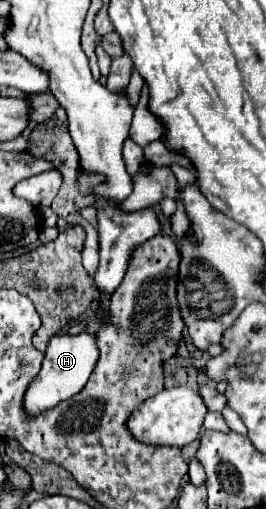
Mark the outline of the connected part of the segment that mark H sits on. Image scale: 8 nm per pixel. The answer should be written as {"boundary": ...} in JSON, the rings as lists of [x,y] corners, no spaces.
{"boundary":[[[80,332],[76,336],[72,334],[56,334],[54,338],[50,338],[46,354],[44,354],[44,362],[42,362],[42,370],[38,372],[38,376],[34,378],[34,382],[28,386],[26,390],[26,398],[24,398],[24,408],[28,414],[40,414],[42,410],[48,410],[50,406],[56,406],[62,400],[72,398],[74,394],[78,394],[84,384],[88,382],[96,362],[98,362],[98,346],[94,342],[94,334],[88,332]]]}

